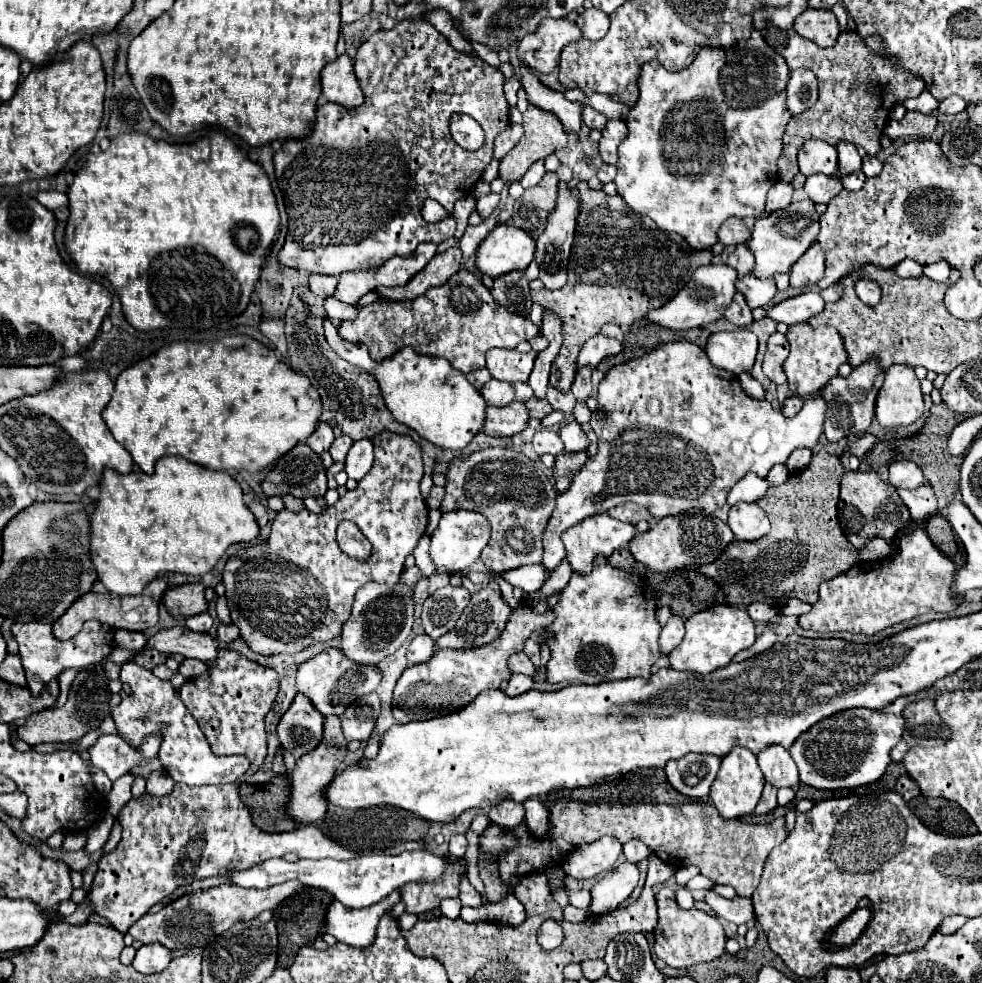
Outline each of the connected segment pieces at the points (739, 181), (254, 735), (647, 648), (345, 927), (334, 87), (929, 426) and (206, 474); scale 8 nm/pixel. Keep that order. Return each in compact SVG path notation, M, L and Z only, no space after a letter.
M757 30L751 32L749 40L737 42L731 48L703 48L695 56L693 64L685 70L679 70L679 72L669 72L659 62L645 64L643 72L641 72L641 80L639 80L639 100L637 100L635 108L631 108L625 118L627 128L629 128L629 136L619 146L619 162L617 162L617 176L615 176L617 194L623 196L623 200L635 212L653 218L661 230L679 232L695 250L711 248L717 242L719 226L727 218L731 218L731 216L759 218L759 216L763 216L765 196L777 180L777 158L781 156L781 146L783 146L781 138L783 138L787 122L791 120L791 112L787 108L787 82L789 82L789 66L787 66L785 58L779 56L773 48L769 48Z
M219 650L217 660L209 664L209 674L191 678L179 688L181 700L191 710L193 718L199 722L203 734L207 736L213 754L243 754L249 758L249 774L255 774L267 756L267 734L265 716L279 690L279 676L257 662L247 660L235 650Z
M597 556L595 566L589 574L575 572L565 586L561 600L557 602L555 622L547 626L555 638L549 642L551 660L547 664L547 682L569 682L569 684L601 684L621 678L649 678L651 666L659 658L659 632L661 626L655 618L657 600L649 592L647 582L639 574L631 574L619 568L613 568L607 556Z
M399 892L383 898L379 904L355 910L339 904L337 900L331 904L327 912L327 932L335 936L339 942L345 942L355 948L365 948L375 942L379 920L399 902Z
M343 54L337 60L329 62L321 72L323 98L327 102L337 102L347 108L355 108L363 104L363 90L353 72L353 60Z
M943 402L933 404L931 406L931 416L927 418L923 430L917 436L889 440L889 442L877 442L877 446L873 446L873 450L867 454L867 460L871 462L871 468L875 472L881 472L887 464L891 464L891 460L911 460L911 462L915 462L921 468L921 472L925 474L925 480L933 486L939 502L947 502L957 494L959 470L961 470L961 462L963 462L963 456L951 456L947 452L949 434L953 432L953 428L957 424L959 424L959 414L957 412L949 410Z
M163 456L157 466L155 466L155 474L145 474L145 472L131 472L127 476L121 476L117 472L103 472L103 480L101 480L101 496L97 500L97 508L91 514L91 556L93 556L93 564L95 570L99 572L99 580L109 588L109 592L117 594L117 596L129 596L129 594L139 594L143 592L143 588L155 580L159 574L167 574L167 572L179 572L179 574L189 574L189 576L203 576L207 572L211 572L215 568L215 564L219 562L219 558L225 554L225 550L231 544L237 542L253 542L259 536L259 524L255 520L255 516L251 514L251 510L247 508L247 504L243 502L243 490L239 486L239 482L235 478L231 478L227 472L215 472L209 468L203 468L199 464L193 464L181 456Z

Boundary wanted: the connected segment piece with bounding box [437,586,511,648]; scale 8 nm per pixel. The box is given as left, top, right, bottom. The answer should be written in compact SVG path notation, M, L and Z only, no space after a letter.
M481 588L471 594L471 600L455 626L455 632L441 636L437 648L473 648L495 640L511 614L503 594L495 588Z

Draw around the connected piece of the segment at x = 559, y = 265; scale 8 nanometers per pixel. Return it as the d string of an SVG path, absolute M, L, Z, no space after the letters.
M567 182L559 184L559 198L557 198L557 208L547 220L545 232L537 240L535 248L535 260L539 264L539 276L545 284L545 288L555 290L563 288L567 284L567 266L569 266L569 254L571 254L571 244L575 236L575 216L579 214L579 200L577 196L567 196Z

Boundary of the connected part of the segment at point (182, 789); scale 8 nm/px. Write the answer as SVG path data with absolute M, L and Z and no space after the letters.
M239 782L225 784L225 786L199 786L199 788L175 784L173 792L163 798L153 798L149 794L145 798L131 798L119 810L119 824L123 820L123 836L117 848L99 860L97 874L85 896L85 902L89 902L93 912L97 912L101 918L107 918L117 932L125 934L129 926L137 922L143 914L147 914L147 910L153 904L161 902L173 890L177 890L183 884L191 884L193 880L231 874L233 870L249 870L255 864L261 864L263 860L281 858L289 852L295 852L301 858L349 860L351 856L357 856L355 852L333 842L315 826L299 826L297 830L275 832L275 834L259 830L251 822L251 814L245 808L245 804L239 800L237 786Z

